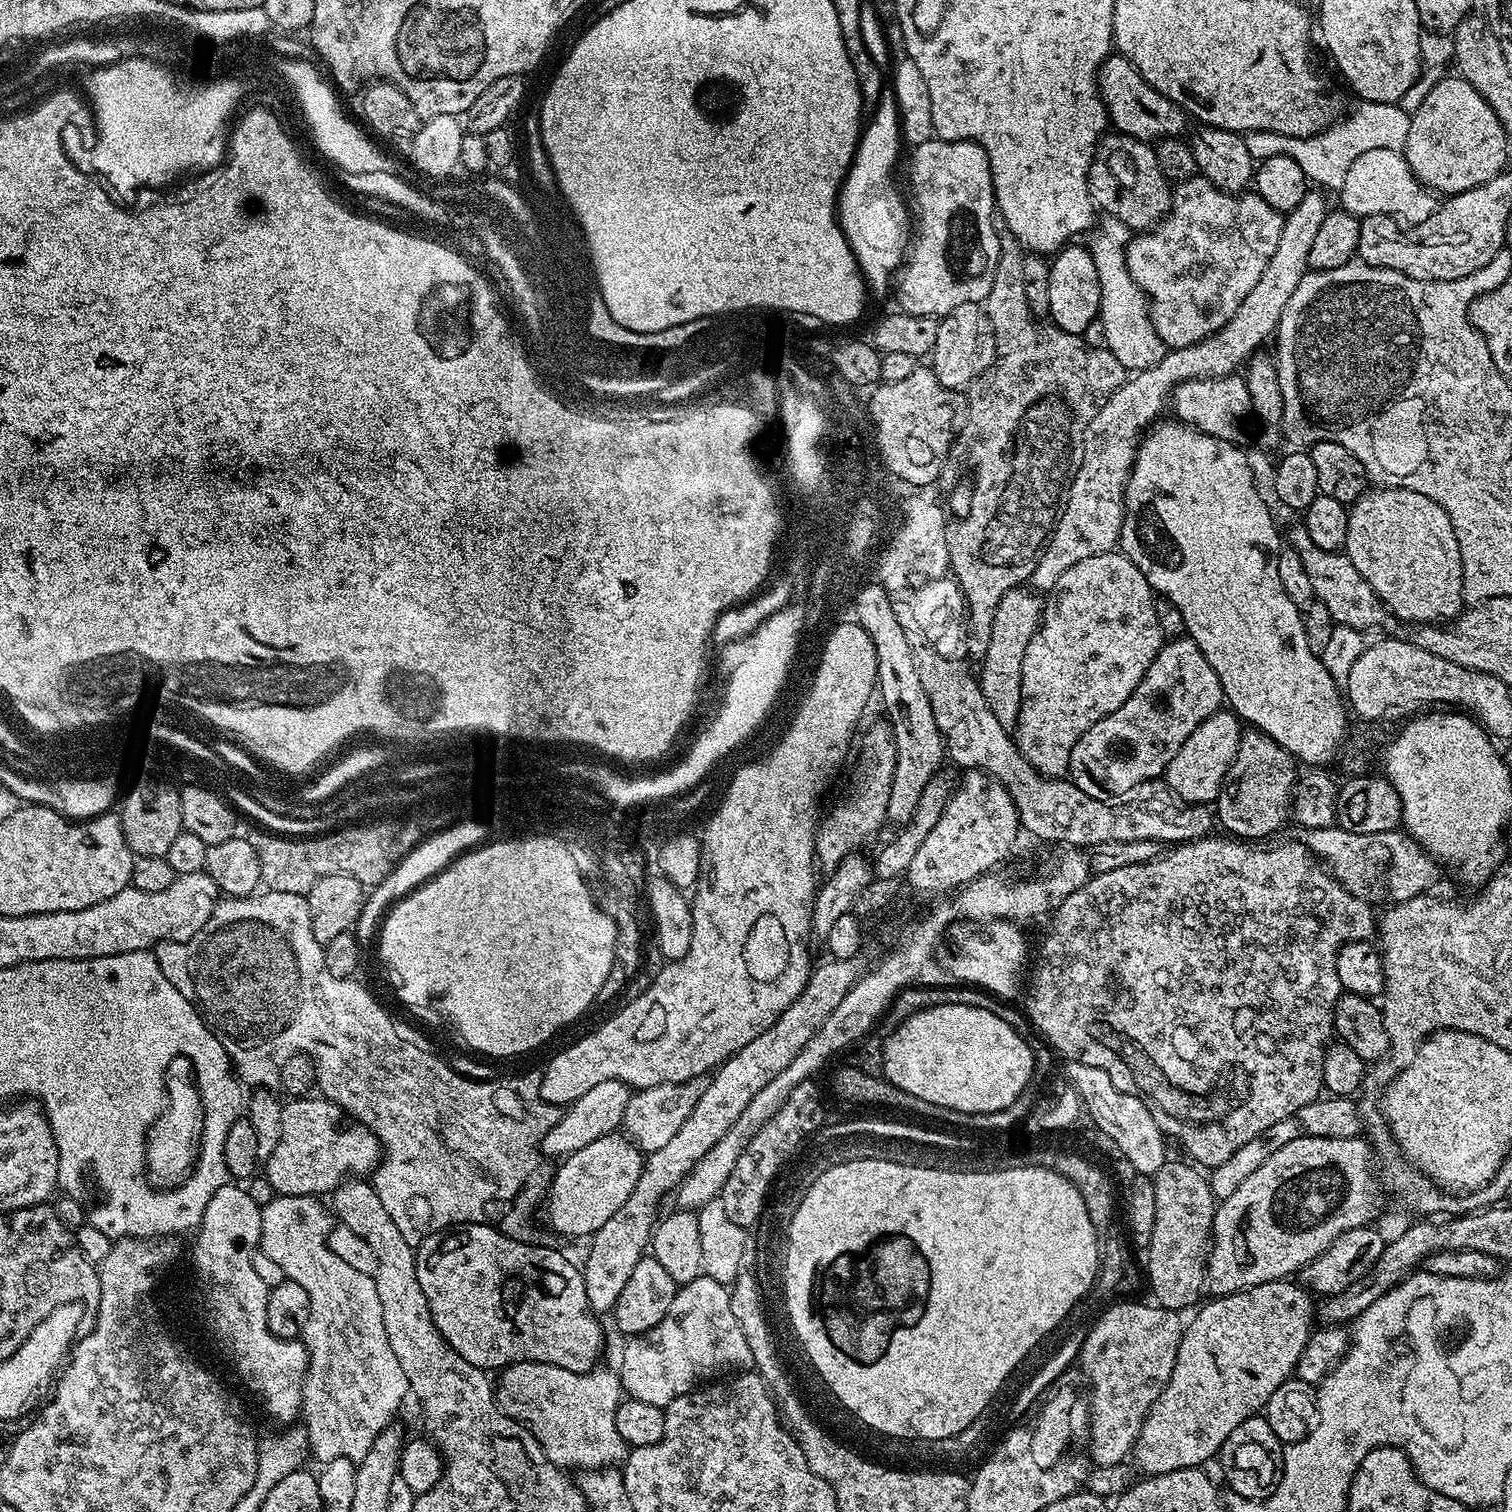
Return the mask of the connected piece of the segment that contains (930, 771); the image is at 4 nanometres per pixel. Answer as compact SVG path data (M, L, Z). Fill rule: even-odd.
M892 712L887 715L887 719L892 726L896 748L896 766L888 803L888 817L892 822L905 824L916 809L922 790L941 769L939 766L946 758L946 745L937 729L933 712L924 712L924 716L920 716L920 712Z

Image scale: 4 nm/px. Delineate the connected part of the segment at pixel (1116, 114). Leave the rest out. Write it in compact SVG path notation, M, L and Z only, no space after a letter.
M1119 54L1107 56L1100 63L1100 70L1096 74L1096 85L1100 88L1100 100L1108 112L1111 127L1117 133L1145 142L1159 142L1185 135L1184 127L1190 124L1190 120L1184 109L1179 108L1162 94L1158 94L1158 90L1151 88L1125 56Z

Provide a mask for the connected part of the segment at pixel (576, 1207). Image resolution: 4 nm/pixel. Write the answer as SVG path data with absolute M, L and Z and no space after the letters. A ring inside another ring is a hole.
M624 1134L603 1136L582 1150L563 1157L560 1169L555 1169L546 1197L548 1220L564 1236L591 1237L614 1214L622 1210L626 1198L638 1186L646 1156L639 1145Z

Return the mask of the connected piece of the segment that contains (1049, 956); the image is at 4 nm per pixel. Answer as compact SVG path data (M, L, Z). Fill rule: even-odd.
M1239 838L1212 839L1189 840L1169 847L1163 855L1154 857L1150 862L1118 866L1118 870L1089 875L1085 884L1074 890L1051 913L1052 925L1040 944L1036 969L1033 972L1031 969L1030 979L1026 984L1026 1016L1031 1027L1035 1030L1037 1028L1041 1032L1039 1035L1057 1053L1060 1051L1064 1055L1065 1061L1077 1060L1086 1066L1098 1066L1098 1070L1106 1070L1106 1074L1110 1074L1110 1082L1114 1082L1118 1090L1130 1094L1130 1090L1134 1090L1134 1084L1128 1078L1126 1070L1120 1066L1120 1058L1124 1054L1144 1054L1140 1056L1140 1060L1148 1058L1148 1054L1150 1058L1154 1058L1154 1070L1160 1070L1158 1074L1162 1074L1160 1080L1166 1080L1166 1086L1178 1086L1184 1090L1180 1094L1174 1092L1172 1102L1176 1106L1172 1110L1170 1122L1164 1122L1161 1129L1165 1137L1172 1139L1173 1136L1188 1151L1189 1161L1208 1170L1225 1164L1238 1149L1250 1142L1250 1138L1258 1138L1258 1134L1262 1134L1262 1130L1270 1130L1274 1122L1291 1121L1302 1110L1302 1106L1314 1102L1321 1095L1324 1088L1324 1049L1334 1036L1335 1004L1342 993L1338 982L1336 954L1348 941L1365 940L1378 928L1377 913L1372 913L1373 905L1359 900L1344 889L1304 844L1276 844L1273 848L1264 849L1260 848L1264 846L1259 843L1245 842ZM1275 916L1292 916L1292 984L1286 985L1281 992L1276 989L1276 976L1272 973L1276 968L1276 952L1284 948L1283 942L1276 940L1276 924L1272 921Z

